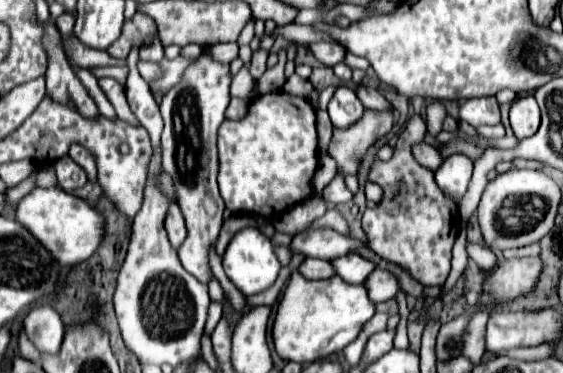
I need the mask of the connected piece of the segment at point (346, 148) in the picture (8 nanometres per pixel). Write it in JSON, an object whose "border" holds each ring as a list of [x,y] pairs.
{"border":[[[366,110],[366,114],[350,128],[338,130],[334,128],[334,136],[328,148],[328,154],[336,160],[338,172],[346,176],[358,176],[358,168],[368,152],[380,138],[384,138],[392,130],[392,114],[390,112],[374,112]]]}

